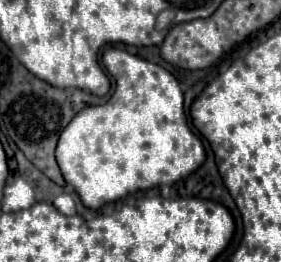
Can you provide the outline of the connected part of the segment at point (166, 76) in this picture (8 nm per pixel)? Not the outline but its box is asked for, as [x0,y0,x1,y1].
[55,48,205,208]

